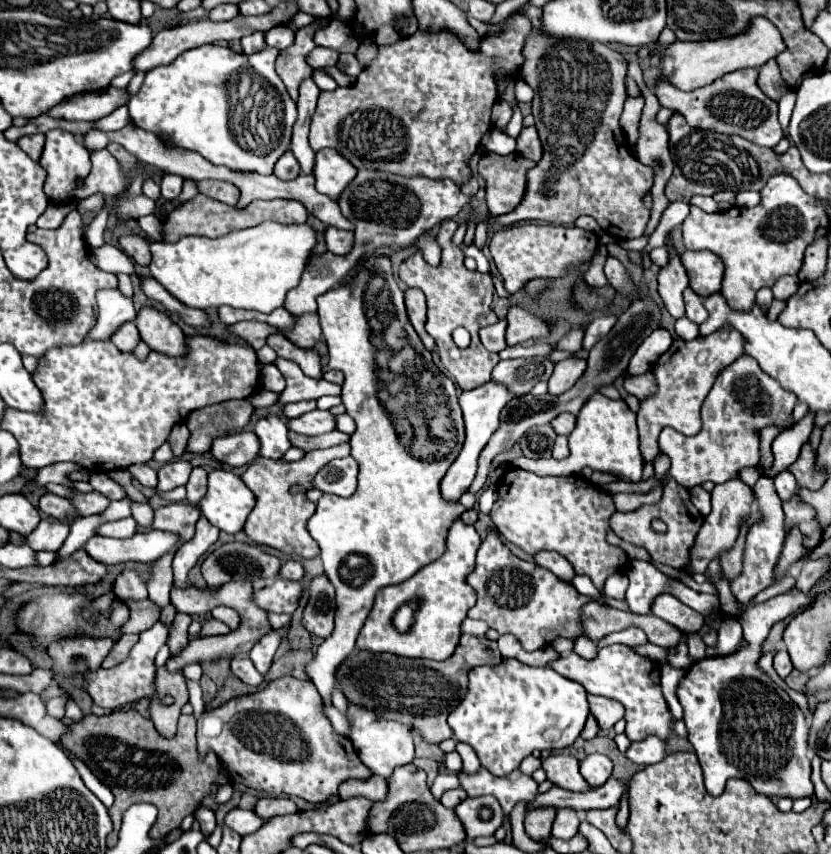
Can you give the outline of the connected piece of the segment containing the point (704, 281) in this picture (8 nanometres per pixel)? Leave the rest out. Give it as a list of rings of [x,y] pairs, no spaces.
[[[706,250],[702,252],[684,252],[680,256],[682,266],[688,272],[690,278],[690,288],[706,298],[712,296],[720,290],[720,282],[722,282],[722,260],[716,254],[710,254]]]

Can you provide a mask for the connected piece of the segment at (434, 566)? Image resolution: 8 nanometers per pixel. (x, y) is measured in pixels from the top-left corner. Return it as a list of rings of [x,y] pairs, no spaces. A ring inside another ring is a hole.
[[[456,520],[448,532],[446,552],[438,560],[418,570],[410,580],[386,586],[378,592],[378,598],[358,634],[356,646],[372,652],[394,652],[406,658],[428,658],[428,660],[450,658],[460,638],[460,624],[466,618],[466,612],[476,604],[476,594],[468,586],[466,576],[474,570],[474,558],[478,546],[480,546],[480,536],[474,530],[474,526],[466,526],[460,520]],[[406,602],[416,604],[414,624],[408,632],[400,634],[392,626],[392,618],[394,612]]]

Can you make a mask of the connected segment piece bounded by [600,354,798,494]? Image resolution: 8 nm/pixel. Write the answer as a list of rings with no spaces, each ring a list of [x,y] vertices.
[[[740,356],[734,360],[730,366],[726,366],[712,390],[708,392],[704,404],[702,404],[702,430],[696,436],[684,436],[680,432],[674,432],[672,428],[664,428],[658,438],[658,446],[664,454],[670,456],[672,466],[670,470],[662,476],[650,476],[644,482],[626,482],[626,480],[616,480],[610,484],[600,486],[608,494],[618,494],[618,492],[628,492],[628,494],[646,494],[650,492],[656,484],[666,484],[666,480],[676,480],[684,488],[698,486],[706,480],[712,480],[714,484],[726,482],[746,466],[758,466],[760,460],[760,450],[758,450],[758,432],[764,426],[778,424],[778,426],[792,426],[792,410],[796,406],[794,394],[784,390],[774,378],[770,378],[758,362],[750,356]]]

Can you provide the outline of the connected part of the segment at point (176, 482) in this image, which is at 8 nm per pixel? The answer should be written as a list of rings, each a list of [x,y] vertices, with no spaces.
[[[172,460],[164,464],[158,472],[158,490],[172,490],[178,486],[184,486],[188,482],[188,476],[192,472],[192,464],[188,460]]]

